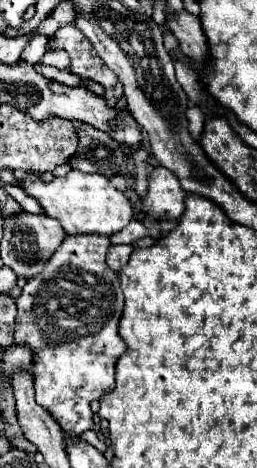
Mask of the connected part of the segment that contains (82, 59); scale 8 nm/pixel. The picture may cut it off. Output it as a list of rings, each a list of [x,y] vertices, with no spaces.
[[[67,24],[59,28],[51,36],[49,48],[55,50],[67,50],[71,56],[71,72],[81,78],[91,78],[105,86],[105,100],[109,106],[115,106],[123,98],[123,88],[119,78],[101,62],[101,58],[95,54],[91,42],[79,34],[79,30],[73,24]]]

